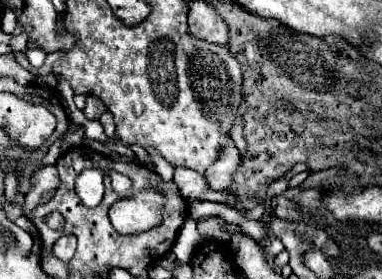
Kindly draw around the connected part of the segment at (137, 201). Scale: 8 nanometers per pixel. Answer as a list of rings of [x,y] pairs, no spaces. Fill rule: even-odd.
[[[141,190],[139,194],[117,200],[115,206],[111,206],[111,210],[109,210],[109,218],[117,232],[139,234],[139,232],[145,232],[161,222],[161,210],[163,210],[163,194],[159,190]]]

